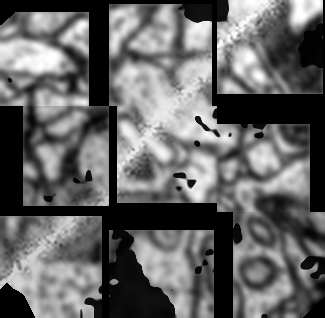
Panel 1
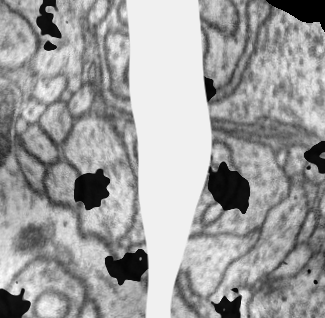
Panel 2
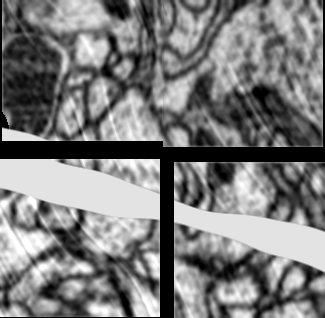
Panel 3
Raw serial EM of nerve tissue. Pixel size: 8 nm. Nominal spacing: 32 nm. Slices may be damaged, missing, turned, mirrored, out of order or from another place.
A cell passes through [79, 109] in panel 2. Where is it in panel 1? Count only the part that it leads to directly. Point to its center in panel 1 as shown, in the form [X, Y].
[227, 169]

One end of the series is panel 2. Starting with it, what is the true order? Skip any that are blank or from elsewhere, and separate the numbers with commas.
2, 3, 1

